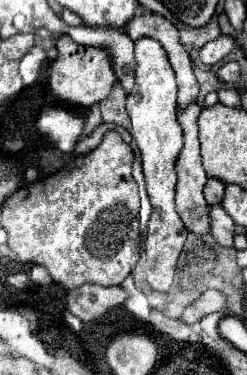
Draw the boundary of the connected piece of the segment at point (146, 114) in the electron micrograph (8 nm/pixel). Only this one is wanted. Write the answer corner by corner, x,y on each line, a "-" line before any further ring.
141,37
139,41
135,41
135,59
137,59
135,89
127,97
127,113
133,123
131,135
141,153
145,187
153,207
147,237
145,237
147,283
155,291
169,291
175,277
177,259
185,247
187,233
189,233
185,231
185,225
181,223
181,217
175,211
175,183
177,183
175,161
183,147
183,129
177,123
177,111
175,111
177,83
175,83
175,71
159,41
151,37

